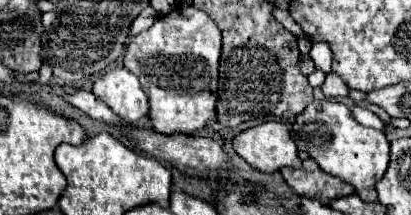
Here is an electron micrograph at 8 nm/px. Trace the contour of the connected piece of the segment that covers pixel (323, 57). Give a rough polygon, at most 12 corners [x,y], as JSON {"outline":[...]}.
{"outline":[[313,42],[309,56],[315,68],[329,74],[331,58],[329,44]]}

